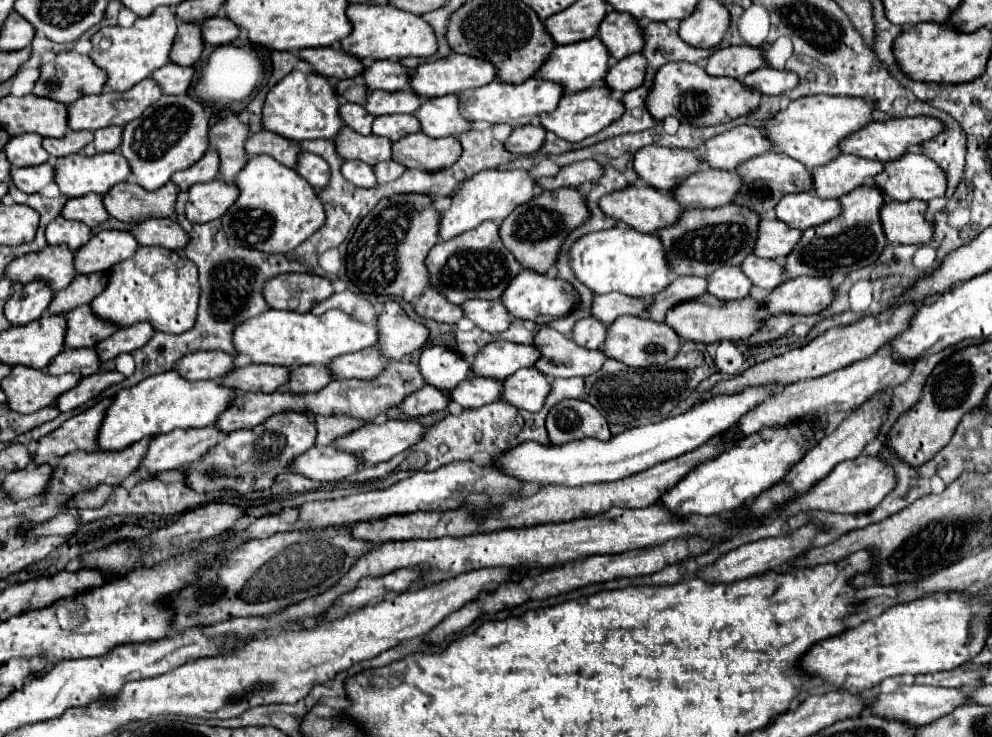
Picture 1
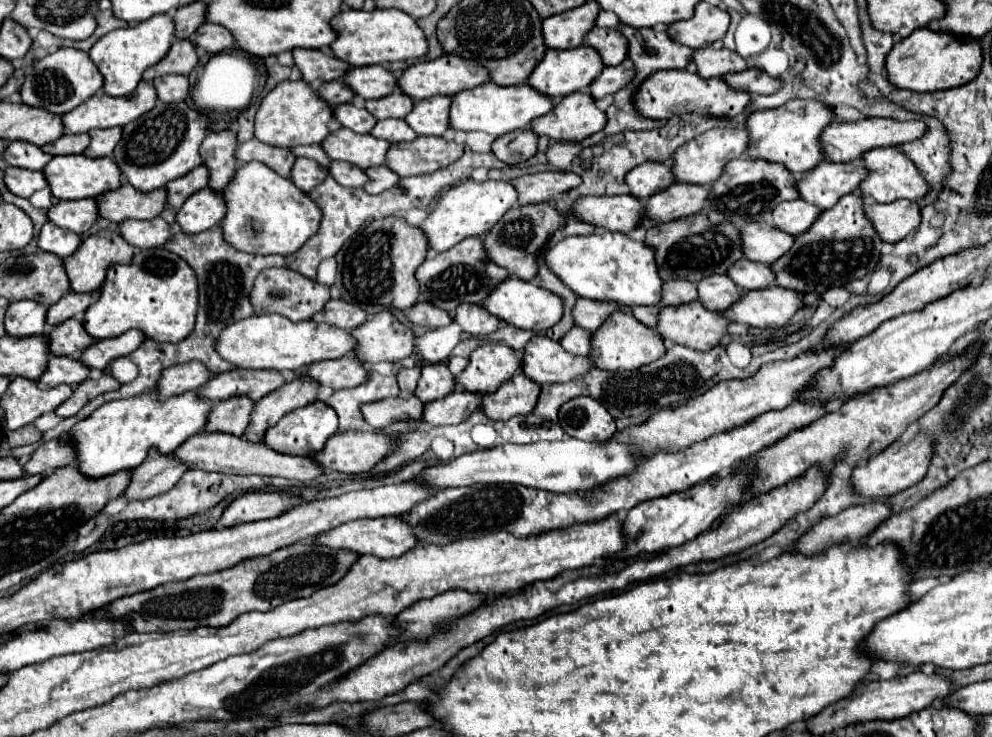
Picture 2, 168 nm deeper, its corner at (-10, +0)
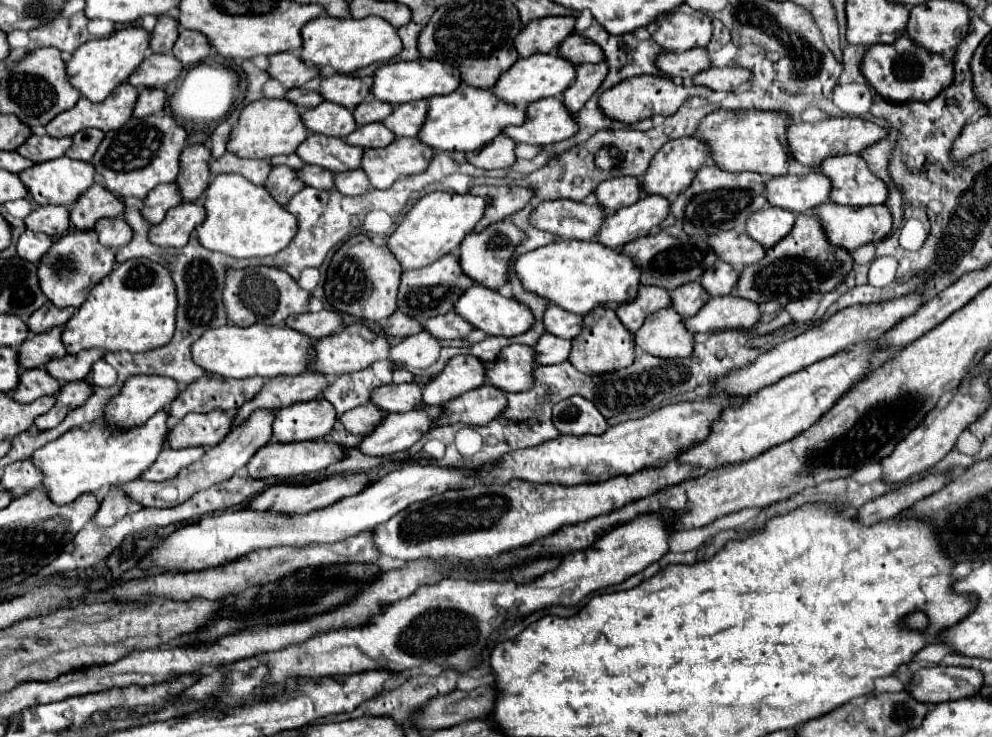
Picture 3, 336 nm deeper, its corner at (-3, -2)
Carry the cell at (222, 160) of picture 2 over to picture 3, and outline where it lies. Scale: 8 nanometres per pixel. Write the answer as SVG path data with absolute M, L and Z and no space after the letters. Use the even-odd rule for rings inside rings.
M188 145L180 155L180 173L176 177L178 191L184 201L194 203L210 183L210 149L206 145Z

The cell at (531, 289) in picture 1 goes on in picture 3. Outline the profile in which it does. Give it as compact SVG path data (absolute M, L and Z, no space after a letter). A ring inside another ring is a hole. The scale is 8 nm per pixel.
M472 285L468 291L464 291L464 295L456 301L454 311L462 319L466 319L472 327L482 329L484 333L488 333L492 337L514 337L514 335L528 331L528 327L532 327L532 323L534 323L534 317L528 307L524 307L522 303L518 303L512 297L502 297L496 291L482 287L482 285Z

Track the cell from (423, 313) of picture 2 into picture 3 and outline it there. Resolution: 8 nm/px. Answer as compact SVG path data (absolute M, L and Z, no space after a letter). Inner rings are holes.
M400 311L392 313L386 321L386 333L394 335L394 337L410 337L410 335L420 333L420 329L422 329L422 325L416 319L410 319L408 315L404 315Z

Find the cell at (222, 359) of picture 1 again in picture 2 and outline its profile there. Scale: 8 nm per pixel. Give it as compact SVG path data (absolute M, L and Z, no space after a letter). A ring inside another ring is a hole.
M189 361L187 365L173 365L171 369L165 369L157 389L159 389L159 399L167 399L179 393L185 393L189 389L199 389L205 385L213 373L207 373L205 365L199 365L199 361Z

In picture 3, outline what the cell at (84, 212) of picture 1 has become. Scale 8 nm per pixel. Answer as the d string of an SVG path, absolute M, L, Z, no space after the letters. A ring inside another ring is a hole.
M44 205L36 207L28 217L24 217L26 229L30 231L40 231L50 237L60 237L66 233L70 225L70 217L66 207L62 205Z

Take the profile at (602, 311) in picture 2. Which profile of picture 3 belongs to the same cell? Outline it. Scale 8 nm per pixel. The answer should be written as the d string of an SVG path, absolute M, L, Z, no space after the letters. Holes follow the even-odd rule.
M550 305L544 311L542 323L544 323L546 333L552 333L552 335L562 337L562 339L572 339L582 329L582 317L580 315L560 311L560 307L556 307L556 305Z

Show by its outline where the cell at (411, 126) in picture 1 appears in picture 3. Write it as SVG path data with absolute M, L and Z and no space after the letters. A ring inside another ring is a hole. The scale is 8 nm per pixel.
M368 123L358 127L356 131L352 131L348 137L344 137L344 141L348 145L356 145L356 147L386 147L388 143L394 141L394 133L390 129L386 129L382 123Z

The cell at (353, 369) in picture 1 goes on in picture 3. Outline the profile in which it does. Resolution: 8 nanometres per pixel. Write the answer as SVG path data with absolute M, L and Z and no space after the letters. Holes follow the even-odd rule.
M304 371L300 375L280 375L276 379L270 379L254 399L244 403L236 411L234 427L242 425L256 409L278 411L294 403L304 403L316 399L326 387L328 387L326 377L312 371Z

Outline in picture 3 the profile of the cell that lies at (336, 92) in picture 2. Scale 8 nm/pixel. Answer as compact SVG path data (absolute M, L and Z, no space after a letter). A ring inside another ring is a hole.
M290 89L284 95L284 99L288 99L290 103L294 103L300 109L312 109L312 107L316 107L316 105L320 105L324 101L320 93L314 93L314 91L308 93L308 91L302 91L302 89Z

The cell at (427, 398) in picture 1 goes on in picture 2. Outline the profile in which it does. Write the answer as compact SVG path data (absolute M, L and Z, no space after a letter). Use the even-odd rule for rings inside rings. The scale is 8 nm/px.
M393 397L363 405L363 417L373 429L383 429L403 419L419 419L423 415L423 401L419 397Z

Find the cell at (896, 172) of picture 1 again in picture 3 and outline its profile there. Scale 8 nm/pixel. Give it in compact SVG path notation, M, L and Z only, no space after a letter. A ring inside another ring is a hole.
M840 155L828 157L816 169L822 175L828 175L832 183L832 203L840 205L880 205L886 201L886 185L868 171L860 155Z

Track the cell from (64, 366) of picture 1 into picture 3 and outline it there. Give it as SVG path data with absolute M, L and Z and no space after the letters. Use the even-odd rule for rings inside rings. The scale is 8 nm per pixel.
M26 369L20 375L18 387L10 393L10 397L18 403L32 403L44 395L56 395L60 391L60 383L52 379L44 369Z

